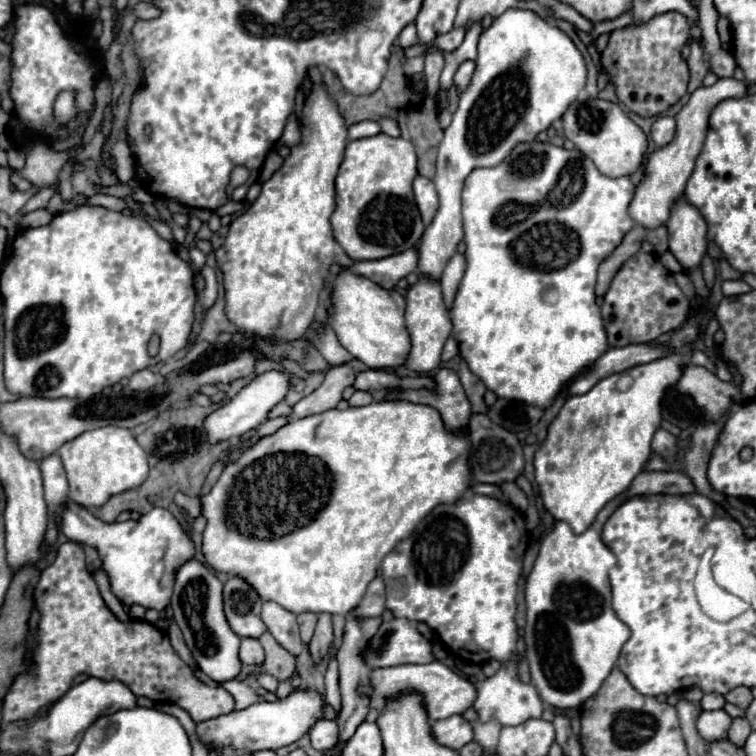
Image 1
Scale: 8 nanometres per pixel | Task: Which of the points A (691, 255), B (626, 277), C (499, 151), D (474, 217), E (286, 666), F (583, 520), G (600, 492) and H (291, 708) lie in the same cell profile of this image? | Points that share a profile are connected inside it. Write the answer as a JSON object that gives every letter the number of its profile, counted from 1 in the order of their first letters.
{"A":1,"B":2,"C":3,"D":4,"E":5,"F":6,"G":6,"H":7}

